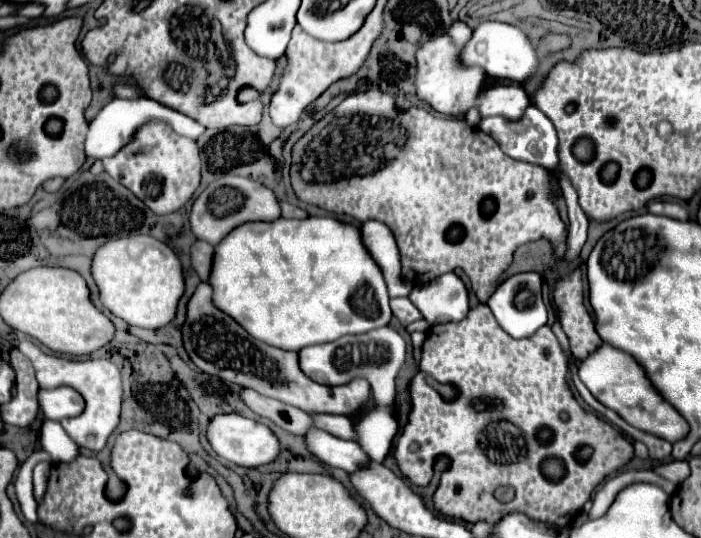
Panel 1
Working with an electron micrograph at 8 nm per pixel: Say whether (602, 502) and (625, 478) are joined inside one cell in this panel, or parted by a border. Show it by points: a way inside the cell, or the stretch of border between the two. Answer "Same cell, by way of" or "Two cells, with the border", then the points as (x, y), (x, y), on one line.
Same cell, by way of (611, 489)

